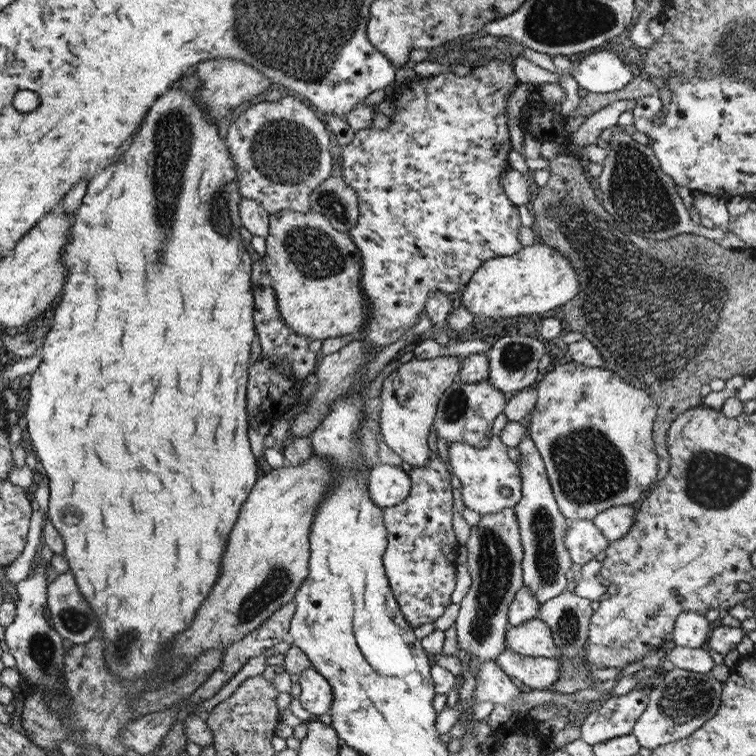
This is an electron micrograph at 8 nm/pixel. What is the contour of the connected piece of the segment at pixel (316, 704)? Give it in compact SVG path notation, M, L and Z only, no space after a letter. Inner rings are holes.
M312 666L299 674L298 681L302 687L302 694L299 697L302 708L314 717L329 712L334 695L327 680Z

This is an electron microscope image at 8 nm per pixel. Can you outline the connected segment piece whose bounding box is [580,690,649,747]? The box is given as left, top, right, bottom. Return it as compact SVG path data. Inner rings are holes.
M636 690L610 697L586 716L581 726L580 739L592 747L632 733L634 724L648 704L649 696Z

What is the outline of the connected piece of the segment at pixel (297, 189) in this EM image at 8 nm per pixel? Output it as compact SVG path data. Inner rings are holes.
M284 94L278 101L262 101L250 105L244 113L232 120L225 137L226 148L234 156L241 196L258 200L268 215L282 210L311 212L310 192L320 186L334 170L328 149L328 132L325 121L318 119L309 106L290 95Z

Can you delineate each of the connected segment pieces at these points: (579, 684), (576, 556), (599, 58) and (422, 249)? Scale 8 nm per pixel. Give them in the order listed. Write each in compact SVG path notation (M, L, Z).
M565 590L556 598L551 598L548 602L540 604L540 618L552 629L553 641L558 645L558 649L562 651L562 656L558 658L558 661L560 661L558 680L547 690L570 695L577 690L592 689L594 684L598 682L594 675L590 676L590 673L593 673L594 670L586 662L586 658L584 658L588 629L590 628L593 615L590 602L588 598L580 597L574 591Z
M569 520L564 545L572 563L585 565L594 559L600 551L605 551L608 544L609 540L602 535L593 520Z
M597 50L582 60L578 60L574 63L573 77L578 81L578 85L582 89L586 89L590 92L616 92L616 90L622 90L625 86L628 86L633 80L633 73L631 68L622 61L616 53L608 50Z
M490 58L483 62L476 62L472 65L470 74L459 76L448 72L448 74L438 74L423 79L412 78L402 83L398 83L392 96L388 98L396 106L396 111L390 117L388 128L380 130L375 126L368 126L362 130L355 131L352 142L342 146L342 162L344 181L354 187L354 192L358 197L359 216L356 224L348 230L350 239L360 251L362 257L362 273L360 286L362 293L368 297L368 322L362 326L358 339L366 341L370 349L382 349L394 341L398 341L404 333L410 332L420 320L426 307L428 293L438 289L442 293L450 294L456 292L460 286L465 286L472 278L472 275L482 266L483 262L491 258L510 256L522 250L522 242L518 240L518 229L522 227L518 215L517 205L510 202L510 198L502 190L502 175L509 168L508 156L511 147L510 130L508 130L508 116L506 116L506 103L508 97L518 89L520 84L518 77L514 74L512 62L507 60L497 60Z

